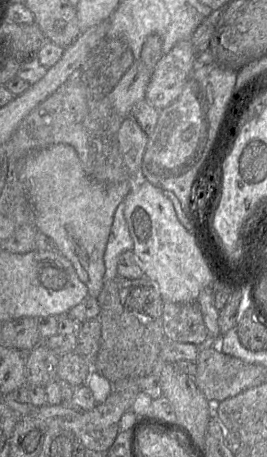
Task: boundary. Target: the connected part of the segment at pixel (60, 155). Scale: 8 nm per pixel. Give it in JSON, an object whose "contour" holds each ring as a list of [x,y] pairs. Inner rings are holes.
{"contour":[[[67,144],[29,154],[22,162],[22,180],[35,211],[36,229],[53,240],[87,286],[88,294],[97,298],[103,288],[104,253],[115,210],[139,180],[99,183],[86,174],[75,149]]]}

